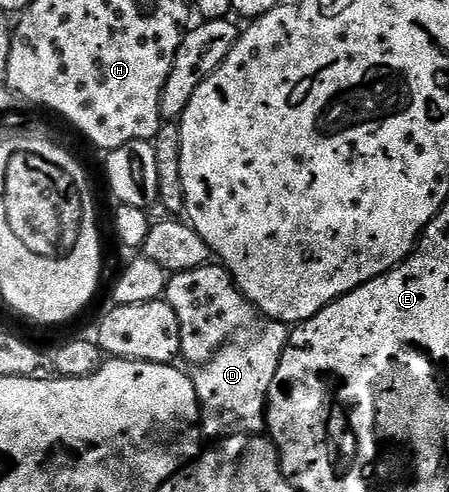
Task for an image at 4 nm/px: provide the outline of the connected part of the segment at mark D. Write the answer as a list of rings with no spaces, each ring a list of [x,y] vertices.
[[[268,321],[257,337],[241,345],[223,345],[204,365],[195,366],[192,382],[200,404],[199,432],[211,439],[226,437],[250,437],[265,432],[268,420],[268,396],[270,383],[282,359],[282,351],[288,346],[289,326],[283,321]]]

